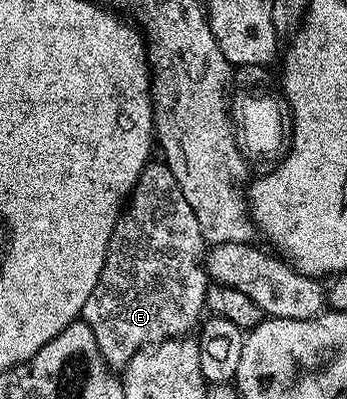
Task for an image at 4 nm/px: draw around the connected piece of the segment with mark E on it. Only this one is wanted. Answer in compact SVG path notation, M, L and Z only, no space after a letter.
M151 161L142 171L134 192L130 194L128 206L118 216L112 229L104 269L100 269L92 297L84 301L81 322L92 329L96 345L107 365L121 369L128 361L132 361L137 351L145 351L147 347L161 343L163 339L189 336L193 332L190 330L199 326L206 311L207 286L200 221L196 221L196 213L192 213L192 205L188 205L172 169L164 161Z

